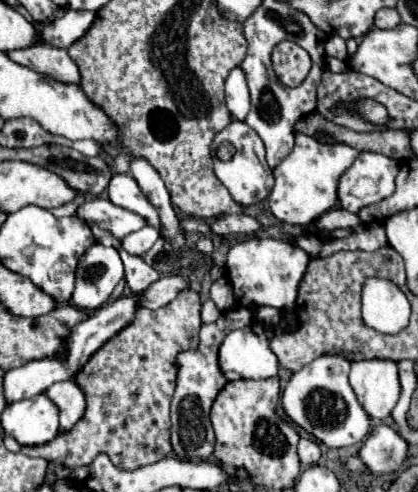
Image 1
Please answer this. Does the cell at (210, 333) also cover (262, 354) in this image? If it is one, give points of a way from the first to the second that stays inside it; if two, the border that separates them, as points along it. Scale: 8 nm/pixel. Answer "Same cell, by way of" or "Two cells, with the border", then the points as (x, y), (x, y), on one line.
Two cells, with the border (228, 381), (219, 364), (219, 348), (229, 332), (232, 332), (234, 329), (245, 328), (245, 326), (249, 326), (255, 320)

